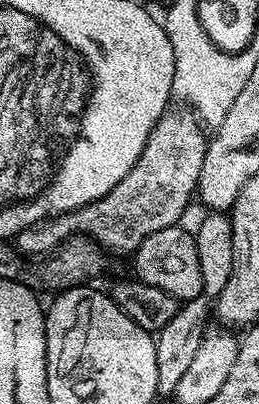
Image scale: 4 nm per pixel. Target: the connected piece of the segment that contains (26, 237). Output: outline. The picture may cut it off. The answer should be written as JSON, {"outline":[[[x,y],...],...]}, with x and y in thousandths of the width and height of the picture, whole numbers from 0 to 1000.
{"outline":[[[703,275],[633,277],[606,312],[591,312],[560,371],[544,371],[544,391],[529,391],[514,421],[498,421],[498,431],[483,431],[483,441],[467,441],[405,490],[344,500],[243,535],[193,537],[131,564],[77,574],[69,621],[162,636],[208,624],[263,589],[332,584],[402,616],[448,614],[459,624],[506,629],[541,599],[575,589],[575,579],[680,562],[703,547],[691,542],[737,485],[745,495],[757,483],[807,344],[788,309],[734,275]]]}

